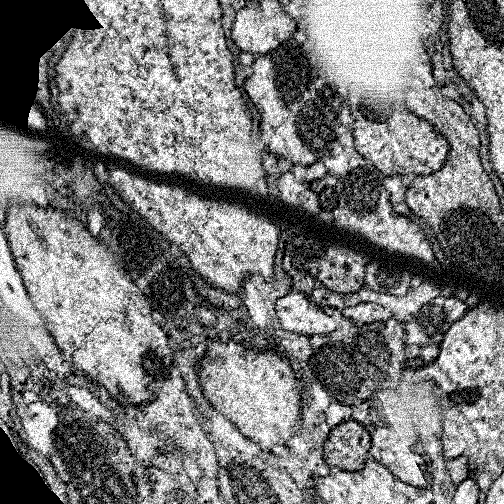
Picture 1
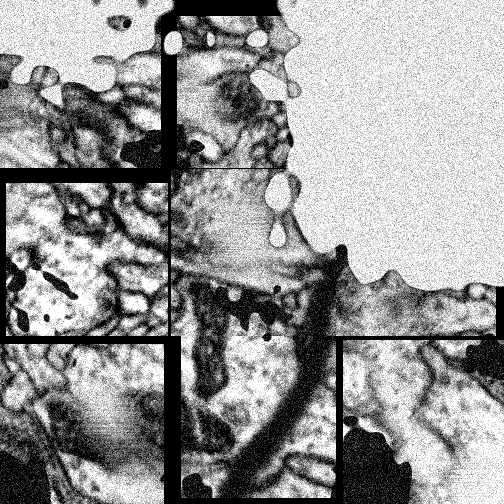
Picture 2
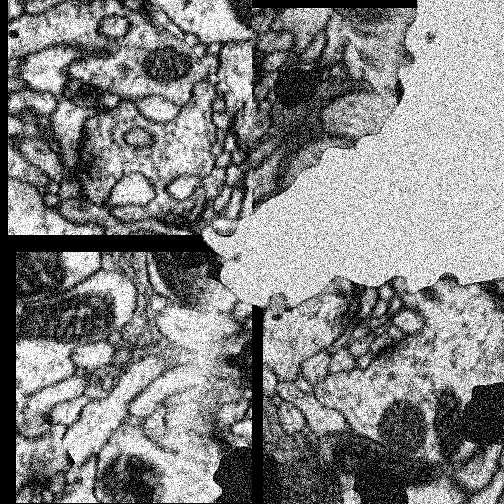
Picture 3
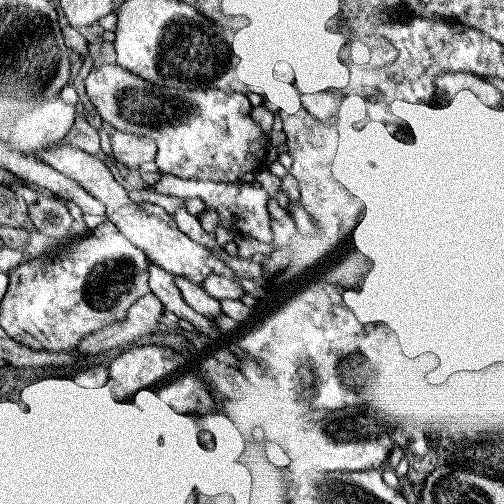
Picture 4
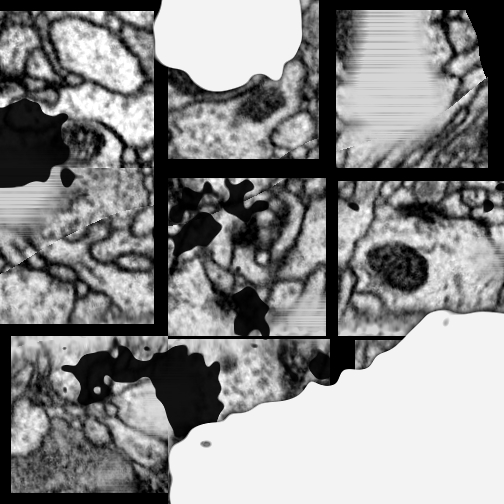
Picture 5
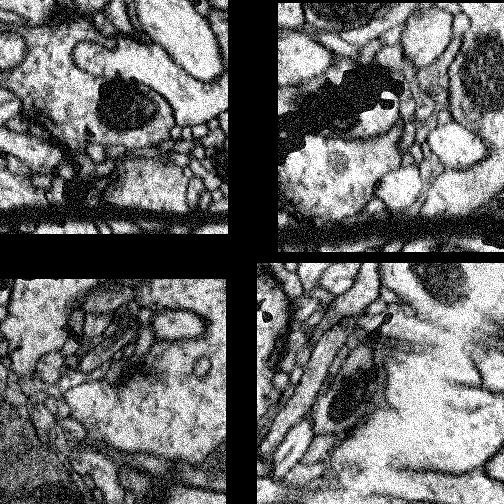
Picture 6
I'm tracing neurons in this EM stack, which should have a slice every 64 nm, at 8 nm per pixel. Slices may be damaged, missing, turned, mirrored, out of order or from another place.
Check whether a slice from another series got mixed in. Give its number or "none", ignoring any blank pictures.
1

